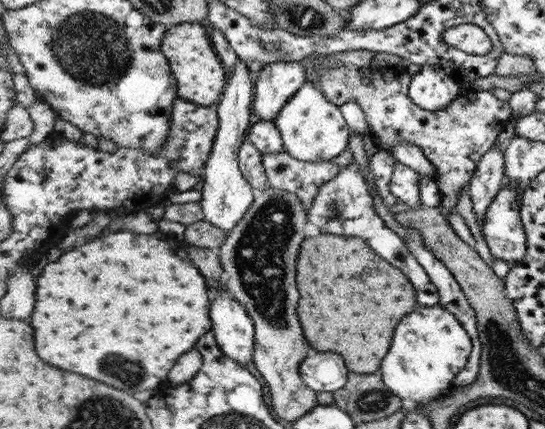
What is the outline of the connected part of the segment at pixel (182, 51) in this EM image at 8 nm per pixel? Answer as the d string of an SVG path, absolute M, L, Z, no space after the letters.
M184 23L171 26L162 49L171 60L173 72L177 74L180 85L180 97L192 103L210 107L222 102L225 93L225 63L218 53L211 37L211 27L208 23Z

